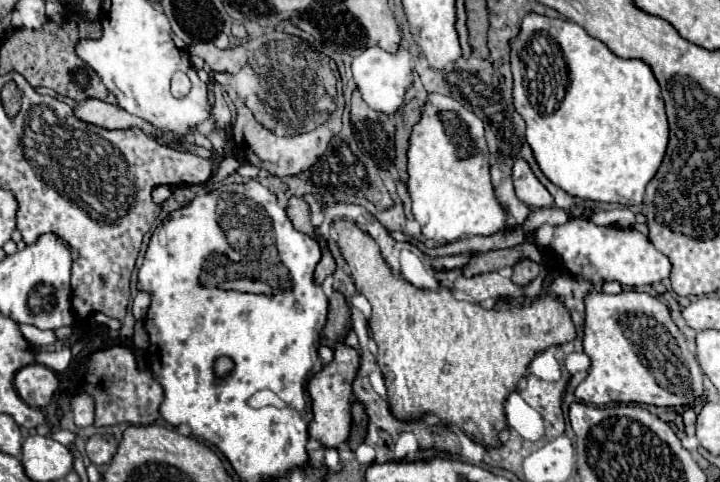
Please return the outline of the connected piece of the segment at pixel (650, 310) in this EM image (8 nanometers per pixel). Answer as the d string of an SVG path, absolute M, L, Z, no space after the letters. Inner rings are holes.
M621 291L619 295L585 295L583 351L591 359L585 381L575 389L575 397L593 403L641 403L677 407L691 405L703 393L703 373L689 353L685 335L673 323L669 309L649 293Z

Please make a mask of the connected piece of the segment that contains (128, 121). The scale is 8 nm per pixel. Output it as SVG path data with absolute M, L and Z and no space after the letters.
M85 99L83 103L77 103L77 107L73 111L81 121L87 121L87 123L93 123L93 125L99 125L99 127L105 127L105 129L139 127L147 135L153 135L153 137L163 135L159 129L155 129L145 119L135 117L135 115L127 113L125 109L121 109L119 105L111 105L111 103L101 101L101 99Z

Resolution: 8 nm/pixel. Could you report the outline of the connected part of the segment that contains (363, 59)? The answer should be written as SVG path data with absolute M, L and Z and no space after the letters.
M399 43L399 49L395 53L383 51L381 47L369 47L361 55L353 57L353 61L351 61L353 79L359 87L365 103L387 115L391 115L403 103L405 89L411 83L411 69L413 69L411 53L403 43Z

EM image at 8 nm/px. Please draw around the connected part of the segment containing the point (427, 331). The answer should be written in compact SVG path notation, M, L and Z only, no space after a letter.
M335 219L333 229L337 229L337 243L341 255L351 269L355 287L361 295L367 297L373 309L369 329L371 339L377 343L379 349L377 363L385 377L393 415L399 419L417 419L425 413L435 413L443 423L459 427L465 423L465 419L471 419L481 433L483 447L495 447L495 435L501 429L507 429L503 401L509 391L517 389L519 381L525 375L527 363L543 349L571 341L575 337L575 325L569 317L567 307L551 293L539 295L535 301L529 303L529 307L513 307L513 303L505 299L503 307L485 309L479 303L455 299L453 293L443 285L435 291L419 289L391 271L391 267L381 257L381 251L373 237L361 231L355 223L347 219Z

